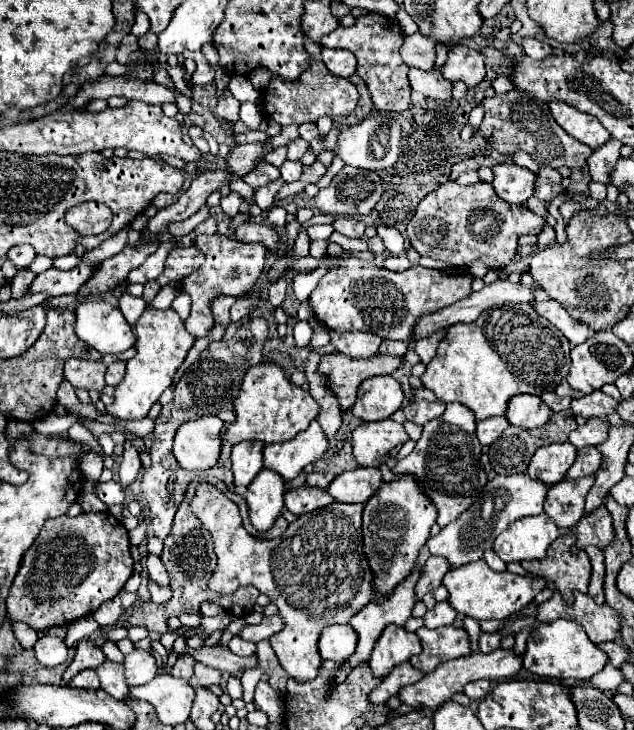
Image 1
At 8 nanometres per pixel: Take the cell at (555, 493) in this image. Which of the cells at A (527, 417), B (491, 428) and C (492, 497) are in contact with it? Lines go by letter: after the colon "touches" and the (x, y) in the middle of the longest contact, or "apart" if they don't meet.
A: apart
B: apart
C: touches (544, 500)

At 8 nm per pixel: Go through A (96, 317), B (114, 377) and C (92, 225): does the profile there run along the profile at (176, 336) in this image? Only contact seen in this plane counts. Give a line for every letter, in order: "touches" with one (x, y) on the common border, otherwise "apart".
A: touches (135, 336)
B: touches (124, 375)
C: apart

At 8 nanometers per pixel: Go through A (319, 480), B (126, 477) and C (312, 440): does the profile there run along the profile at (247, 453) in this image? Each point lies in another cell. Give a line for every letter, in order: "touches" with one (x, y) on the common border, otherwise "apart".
A: apart
B: apart
C: touches (261, 456)

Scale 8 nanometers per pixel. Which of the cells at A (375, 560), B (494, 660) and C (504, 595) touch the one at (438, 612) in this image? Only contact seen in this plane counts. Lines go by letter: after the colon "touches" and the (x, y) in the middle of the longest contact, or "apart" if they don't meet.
A: apart
B: apart
C: touches (452, 606)

